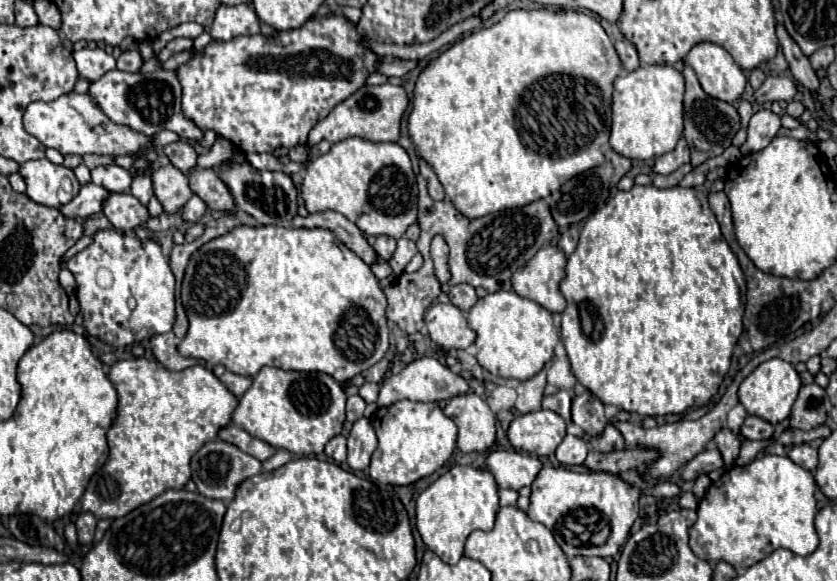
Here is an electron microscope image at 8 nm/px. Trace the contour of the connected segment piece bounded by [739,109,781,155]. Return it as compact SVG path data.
M759 109L747 127L747 141L739 147L743 155L765 149L781 129L781 117L769 109Z

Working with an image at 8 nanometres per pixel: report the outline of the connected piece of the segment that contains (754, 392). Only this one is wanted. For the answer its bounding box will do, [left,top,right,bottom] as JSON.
[739,357,801,425]

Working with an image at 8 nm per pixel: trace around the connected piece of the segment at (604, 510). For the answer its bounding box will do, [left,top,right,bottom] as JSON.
[529,467,680,557]

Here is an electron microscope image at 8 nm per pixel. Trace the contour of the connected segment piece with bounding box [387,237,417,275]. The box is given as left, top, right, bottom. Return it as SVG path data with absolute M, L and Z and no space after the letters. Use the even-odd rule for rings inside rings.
M401 237L401 239L397 241L397 251L391 255L391 259L389 259L387 263L391 265L391 269L393 269L395 275L401 275L403 269L405 269L405 265L411 261L411 257L413 257L415 253L417 253L415 243L409 241L407 237Z

